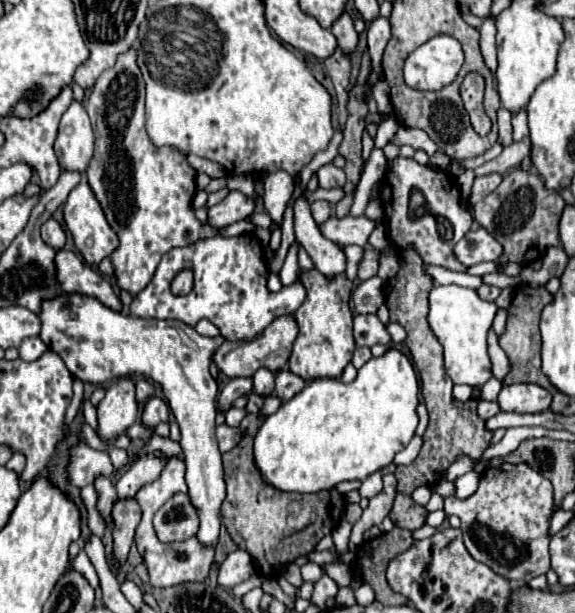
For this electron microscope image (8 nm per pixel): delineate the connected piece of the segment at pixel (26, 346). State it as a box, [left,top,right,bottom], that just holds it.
[19,336,47,362]

